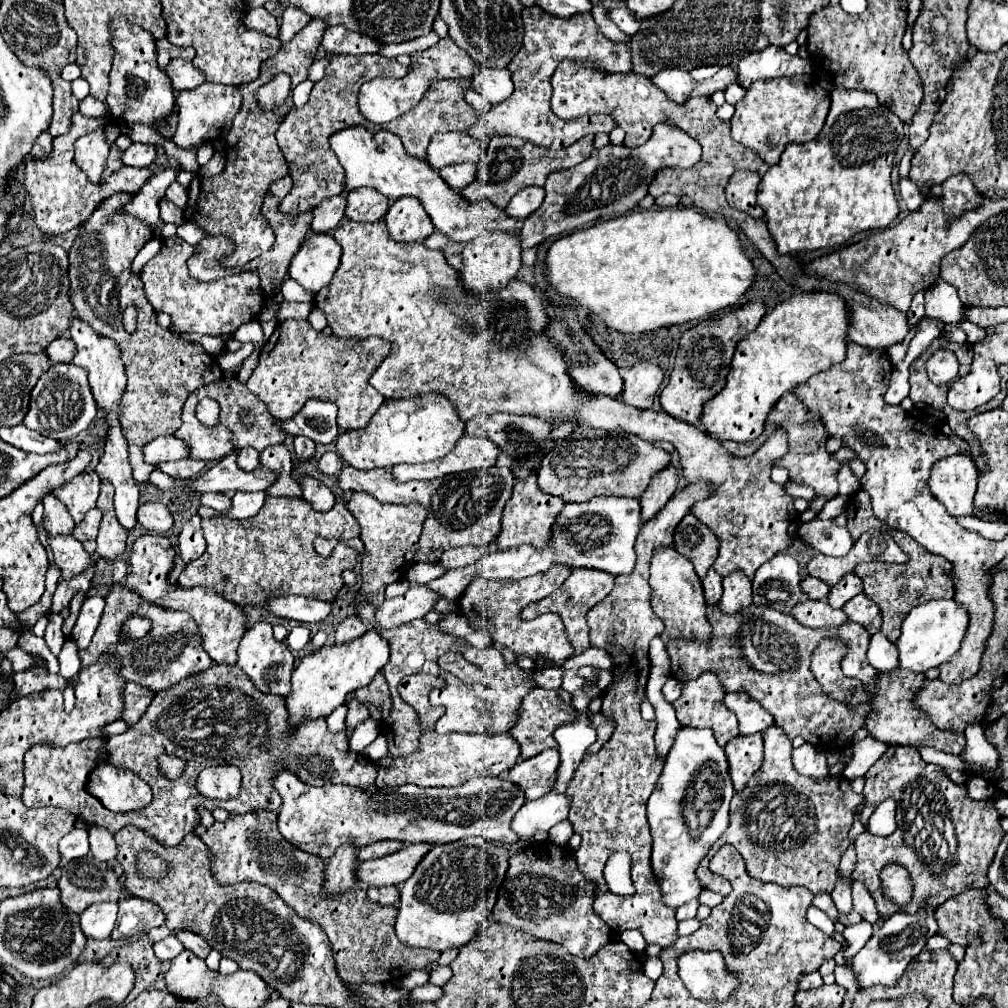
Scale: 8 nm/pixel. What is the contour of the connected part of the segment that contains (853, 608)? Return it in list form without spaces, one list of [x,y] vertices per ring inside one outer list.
[[[859,594],[855,598],[851,598],[845,606],[843,606],[845,614],[849,620],[861,624],[869,634],[875,634],[879,632],[881,628],[881,612],[879,612],[879,606],[867,598],[865,594]]]

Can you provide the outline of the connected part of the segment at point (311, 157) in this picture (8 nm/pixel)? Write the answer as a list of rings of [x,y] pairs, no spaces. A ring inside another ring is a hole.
[[[331,54],[329,56],[329,64],[325,68],[325,76],[323,80],[319,80],[313,90],[311,90],[311,96],[309,96],[309,102],[301,108],[295,108],[295,110],[289,110],[289,114],[285,116],[283,124],[279,126],[279,130],[275,132],[275,138],[277,138],[277,144],[289,164],[289,170],[293,168],[293,190],[281,200],[281,210],[283,212],[289,212],[289,214],[297,214],[297,212],[307,212],[307,210],[313,210],[319,202],[323,202],[325,198],[331,198],[335,194],[341,194],[343,192],[343,186],[345,186],[345,174],[343,174],[343,166],[339,164],[337,156],[331,152],[329,148],[329,138],[343,130],[343,128],[349,128],[349,126],[363,126],[363,128],[369,128],[369,124],[365,124],[365,120],[361,120],[361,114],[357,112],[357,92],[361,88],[363,82],[367,80],[373,80],[377,76],[405,76],[407,74],[407,68],[401,66],[395,58],[385,58],[385,56],[337,56],[337,54]]]

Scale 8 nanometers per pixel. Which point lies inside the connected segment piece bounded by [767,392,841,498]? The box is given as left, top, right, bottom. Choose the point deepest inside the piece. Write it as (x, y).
(809, 463)

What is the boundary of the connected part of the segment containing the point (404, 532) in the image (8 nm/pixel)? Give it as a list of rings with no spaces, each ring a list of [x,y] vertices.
[[[355,492],[349,500],[349,512],[361,526],[361,540],[365,552],[361,558],[361,594],[369,596],[383,586],[389,586],[407,576],[407,570],[415,564],[413,556],[417,550],[417,536],[421,534],[421,524],[427,518],[427,512],[421,504],[383,504],[377,498]]]

